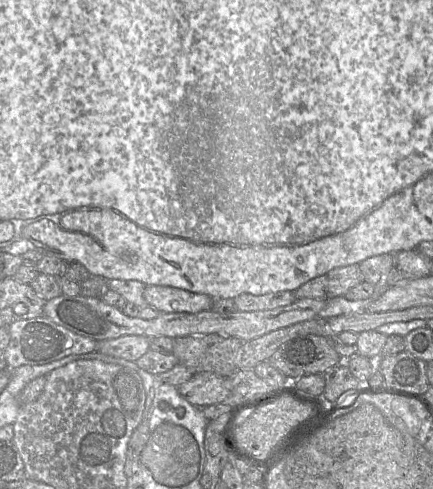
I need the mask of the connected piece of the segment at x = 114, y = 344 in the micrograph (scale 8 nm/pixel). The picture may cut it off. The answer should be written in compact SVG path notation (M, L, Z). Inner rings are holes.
M125 335L118 338L97 341L97 352L135 362L149 350L150 339L146 336Z

